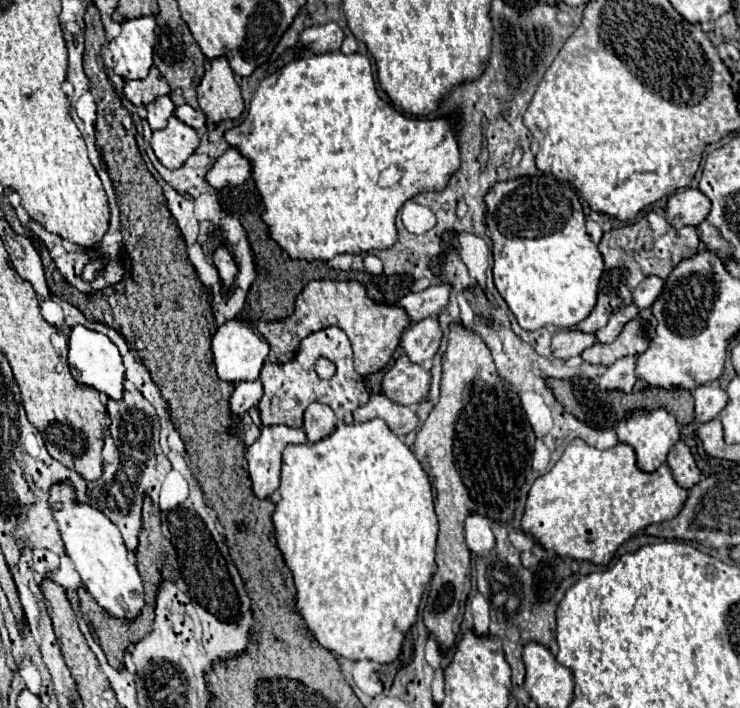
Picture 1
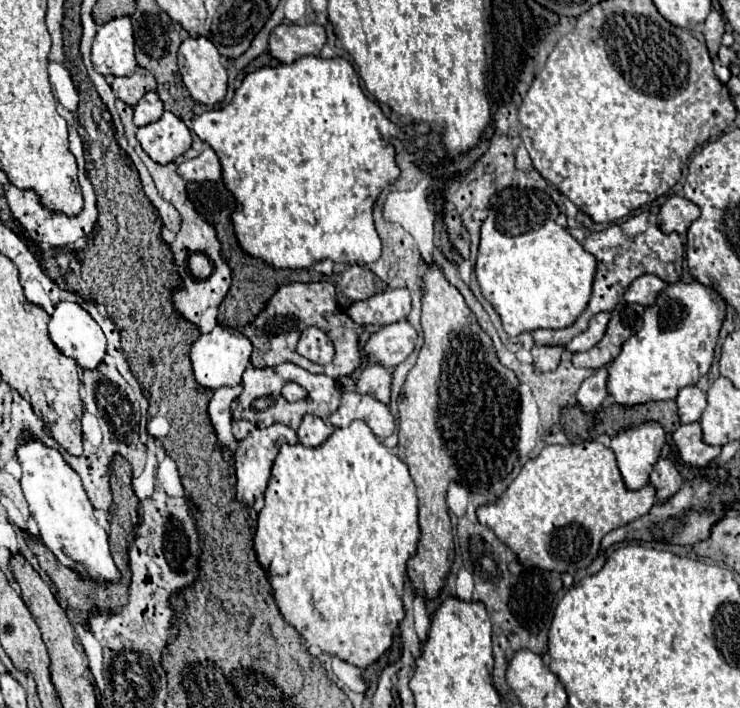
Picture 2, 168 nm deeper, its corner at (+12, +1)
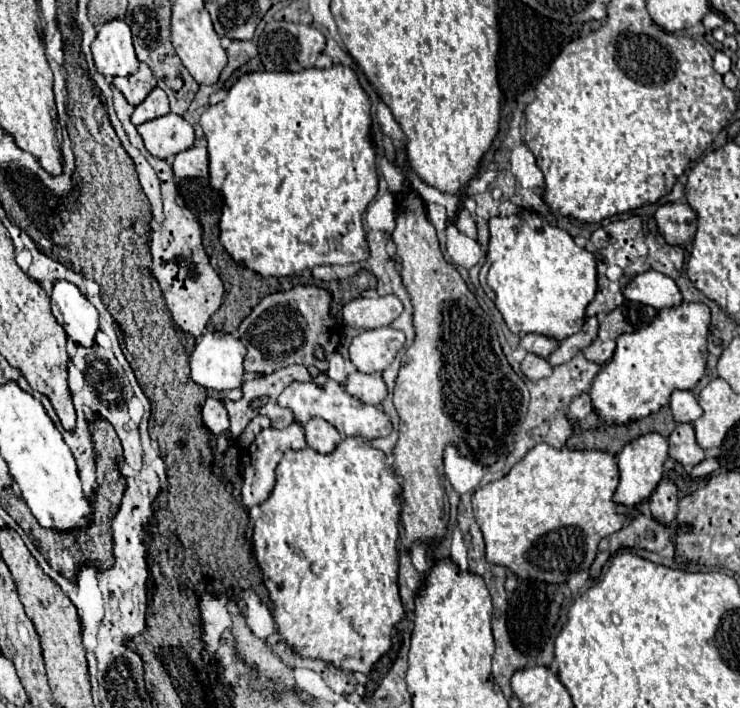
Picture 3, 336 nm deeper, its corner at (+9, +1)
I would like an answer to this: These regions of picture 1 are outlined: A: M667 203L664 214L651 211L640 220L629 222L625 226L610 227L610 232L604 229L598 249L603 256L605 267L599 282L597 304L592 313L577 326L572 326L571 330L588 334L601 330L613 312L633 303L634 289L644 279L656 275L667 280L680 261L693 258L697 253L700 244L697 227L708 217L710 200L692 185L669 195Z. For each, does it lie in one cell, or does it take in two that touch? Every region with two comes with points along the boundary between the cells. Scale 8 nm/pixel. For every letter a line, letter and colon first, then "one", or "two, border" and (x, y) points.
A: two, border (664, 214), (664, 217), (676, 229), (685, 225), (694, 225), (696, 227)

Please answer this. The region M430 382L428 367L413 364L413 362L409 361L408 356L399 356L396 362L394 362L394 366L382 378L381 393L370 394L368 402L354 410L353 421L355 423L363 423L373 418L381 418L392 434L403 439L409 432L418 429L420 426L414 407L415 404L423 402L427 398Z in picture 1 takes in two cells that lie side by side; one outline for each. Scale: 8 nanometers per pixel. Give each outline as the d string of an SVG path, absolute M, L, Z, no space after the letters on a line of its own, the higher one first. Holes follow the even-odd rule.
M401 355L382 378L381 393L402 406L415 407L427 398L430 389L428 367L419 366Z
M382 393L370 394L368 402L353 412L355 423L368 422L373 418L384 420L392 434L401 439L420 426L413 407L396 404Z

